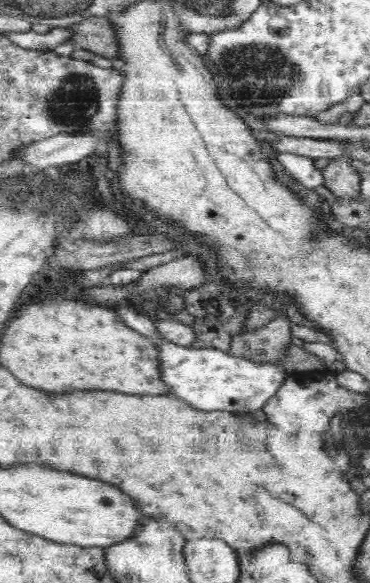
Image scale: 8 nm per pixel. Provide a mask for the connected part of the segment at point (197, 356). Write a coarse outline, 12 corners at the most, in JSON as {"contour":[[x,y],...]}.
{"contour":[[117,308],[156,347],[167,392],[195,409],[258,415],[287,372],[179,345]]}

